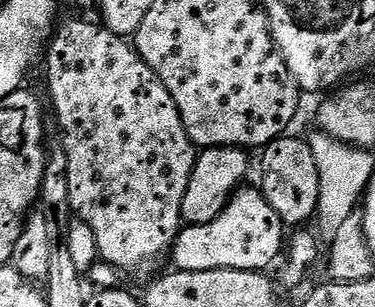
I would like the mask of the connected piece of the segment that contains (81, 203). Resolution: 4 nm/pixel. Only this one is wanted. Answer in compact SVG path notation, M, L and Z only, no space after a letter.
M66 22L55 29L45 51L44 63L46 62L46 82L50 85L50 98L54 101L54 114L58 117L58 126L62 129L62 150L61 153L66 159L67 200L73 217L79 222L88 224L96 236L98 252L103 263L113 266L118 272L128 270L138 272L139 276L151 279L158 271L157 268L164 256L169 253L173 246L174 239L181 231L179 221L158 222L162 214L168 210L168 196L180 198L187 190L188 180L197 162L198 150L187 134L187 130L180 120L179 110L171 93L164 88L163 82L148 65L144 64L137 50L121 34L114 34L106 29L105 25L94 22Z

